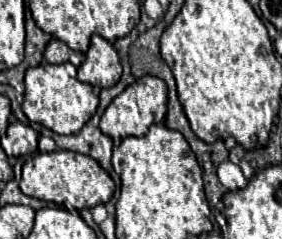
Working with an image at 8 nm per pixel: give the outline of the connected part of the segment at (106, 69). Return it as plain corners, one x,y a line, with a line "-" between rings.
93,35
85,61
77,69
77,79
103,89
115,85
119,77
121,77
121,61
115,47
107,39

